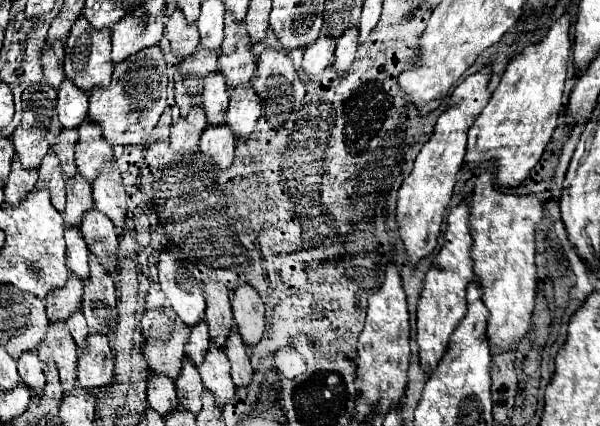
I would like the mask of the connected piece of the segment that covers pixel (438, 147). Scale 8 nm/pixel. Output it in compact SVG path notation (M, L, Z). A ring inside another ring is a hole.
M487 64L483 70L467 76L453 90L453 94L449 98L449 108L445 112L441 112L431 138L423 144L421 152L415 158L411 174L403 180L403 184L399 188L397 224L399 224L401 240L405 242L407 254L411 258L411 264L417 264L417 260L431 254L437 246L443 216L451 202L455 176L463 166L463 158L465 158L465 150L467 150L467 130L491 98L489 90L487 90L489 80L491 80L491 64Z

